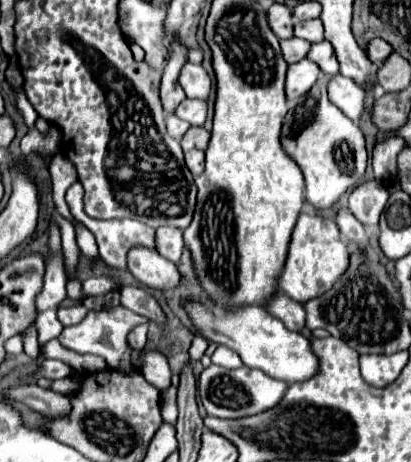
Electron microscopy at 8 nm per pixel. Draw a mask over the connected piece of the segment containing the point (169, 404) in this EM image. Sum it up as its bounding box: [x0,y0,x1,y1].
[161,386,177,426]

